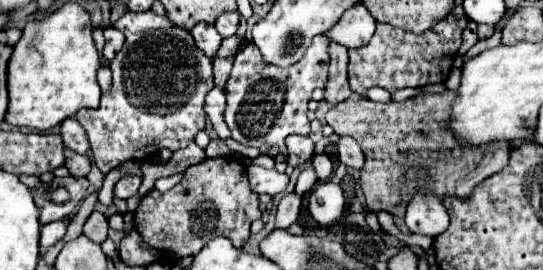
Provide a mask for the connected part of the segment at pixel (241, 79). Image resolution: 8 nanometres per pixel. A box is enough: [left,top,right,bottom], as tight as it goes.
[224,36,328,150]

